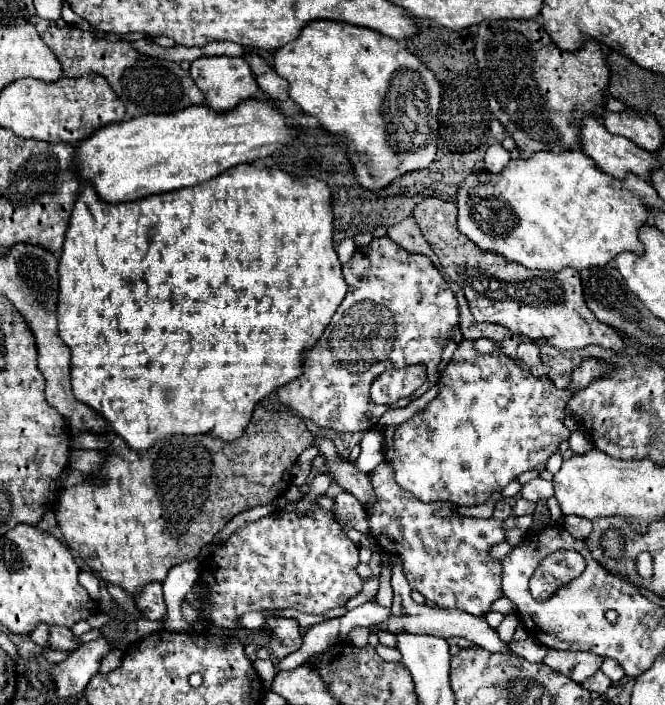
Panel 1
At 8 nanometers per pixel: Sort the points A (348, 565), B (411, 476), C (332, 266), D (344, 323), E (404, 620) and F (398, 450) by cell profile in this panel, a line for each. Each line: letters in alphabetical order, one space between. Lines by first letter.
A
B F
C
D
E

